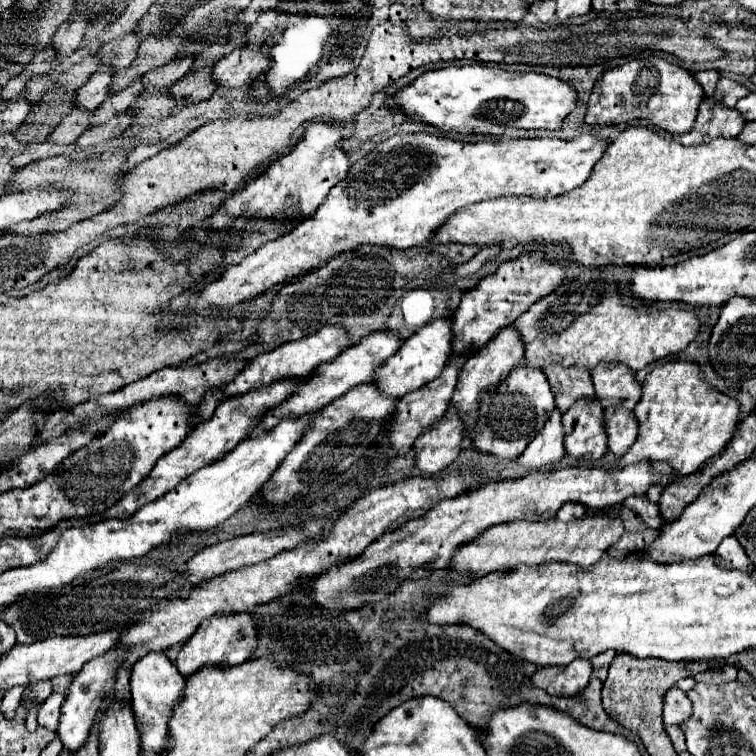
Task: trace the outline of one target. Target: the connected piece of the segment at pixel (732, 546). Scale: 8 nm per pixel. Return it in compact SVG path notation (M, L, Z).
M729 536L725 538L719 548L715 550L719 562L725 566L725 568L737 568L737 570L747 570L747 568L753 568L753 562L745 556L745 550L741 548L741 544L737 542L735 536Z

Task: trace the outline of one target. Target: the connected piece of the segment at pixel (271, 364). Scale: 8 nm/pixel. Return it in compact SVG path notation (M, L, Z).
M323 326L315 334L309 334L309 336L301 338L301 340L293 340L293 342L281 344L273 352L259 354L257 358L253 358L249 362L249 368L245 368L245 372L241 372L241 376L237 376L237 380L233 380L233 384L229 384L229 388L225 388L225 392L221 392L221 396L209 396L209 400L205 400L205 404L199 406L199 416L203 420L207 420L207 416L213 414L213 408L217 408L217 404L225 396L233 396L237 392L247 392L249 388L263 388L265 384L271 384L273 380L279 380L279 378L283 380L285 376L305 376L305 374L313 372L319 364L331 362L345 348L349 348L349 340L351 340L351 334L343 326Z

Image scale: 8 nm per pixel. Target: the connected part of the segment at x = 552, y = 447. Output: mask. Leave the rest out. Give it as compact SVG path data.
M555 408L545 428L533 438L527 450L519 456L519 462L527 470L545 470L547 466L557 464L565 456L565 430L561 418L563 412Z

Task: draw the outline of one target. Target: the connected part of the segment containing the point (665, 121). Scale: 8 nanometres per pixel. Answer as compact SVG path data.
M635 58L619 68L607 70L593 86L585 122L587 124L621 124L649 118L651 124L671 132L683 134L693 128L697 108L703 102L705 94L695 76L663 58Z

